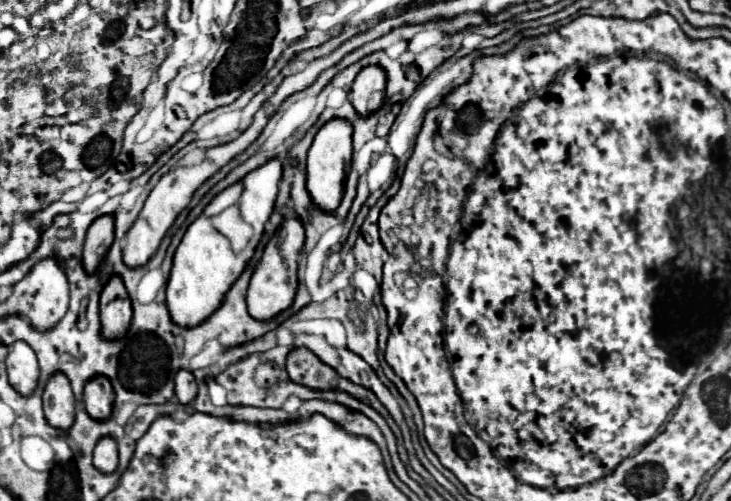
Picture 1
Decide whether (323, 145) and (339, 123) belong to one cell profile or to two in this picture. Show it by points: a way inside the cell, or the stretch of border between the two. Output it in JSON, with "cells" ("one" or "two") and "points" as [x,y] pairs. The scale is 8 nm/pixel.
{"cells":"one","points":[[331,134]]}

